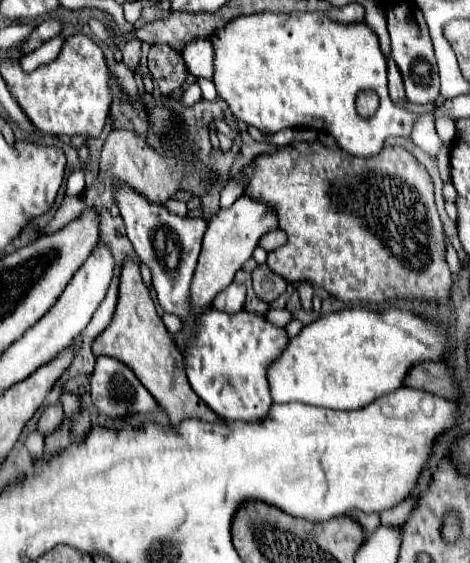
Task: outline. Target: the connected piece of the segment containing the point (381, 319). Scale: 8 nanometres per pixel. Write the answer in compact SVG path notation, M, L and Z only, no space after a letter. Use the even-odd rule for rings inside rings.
M353 307L353 309L329 313L305 325L299 335L291 337L283 353L267 367L267 383L273 403L299 401L299 403L329 407L329 409L361 409L367 403L375 401L379 395L399 389L409 367L425 359L439 361L445 351L447 351L447 337L443 329L409 311L389 309L379 313L379 311Z

